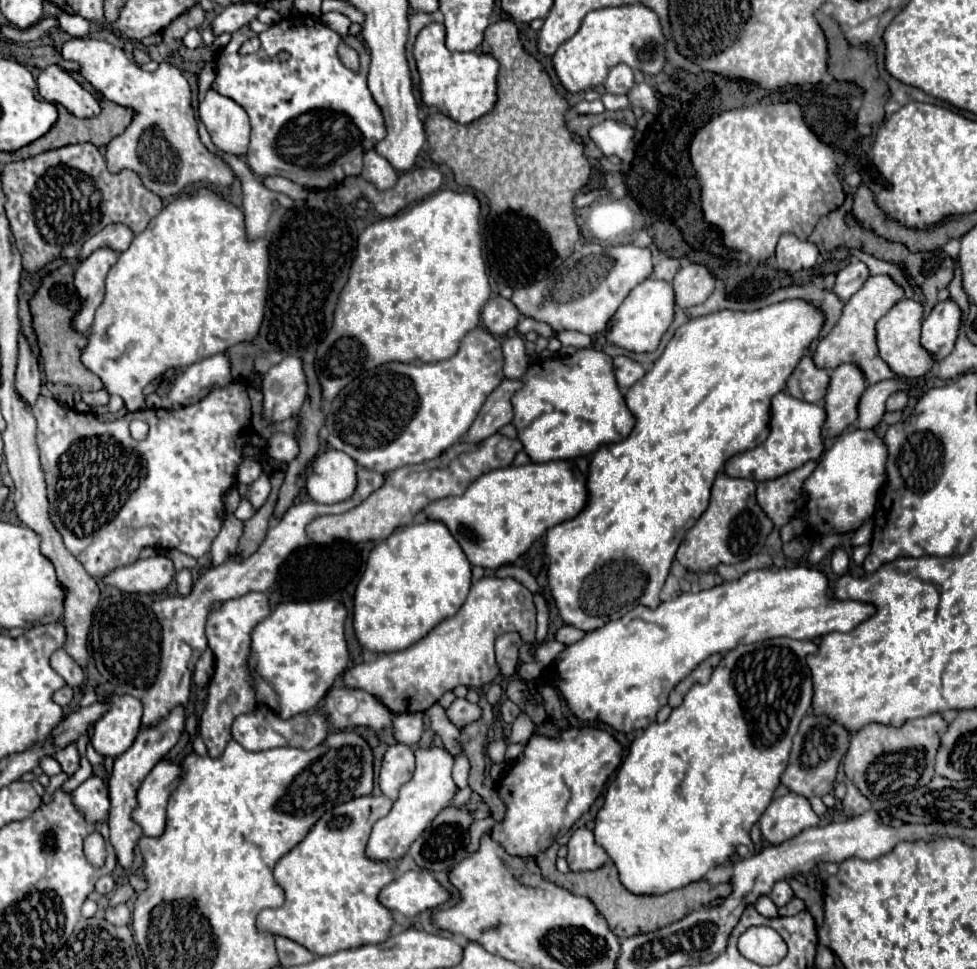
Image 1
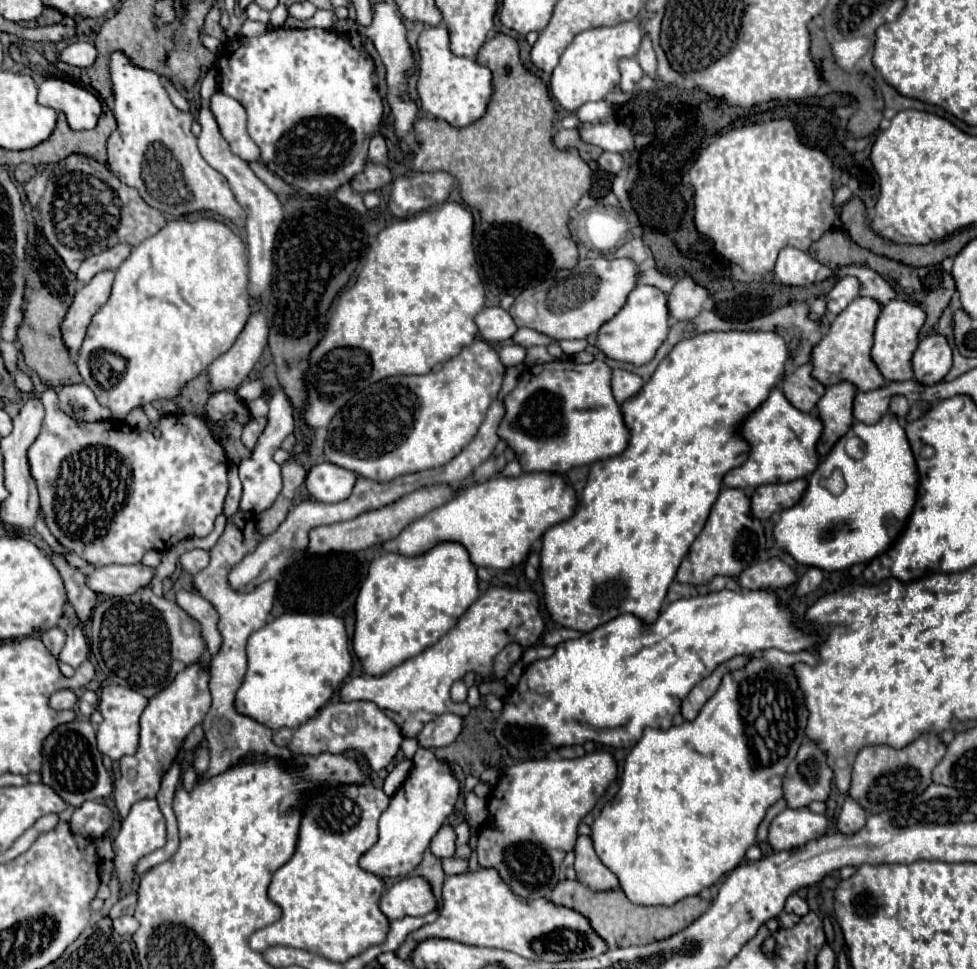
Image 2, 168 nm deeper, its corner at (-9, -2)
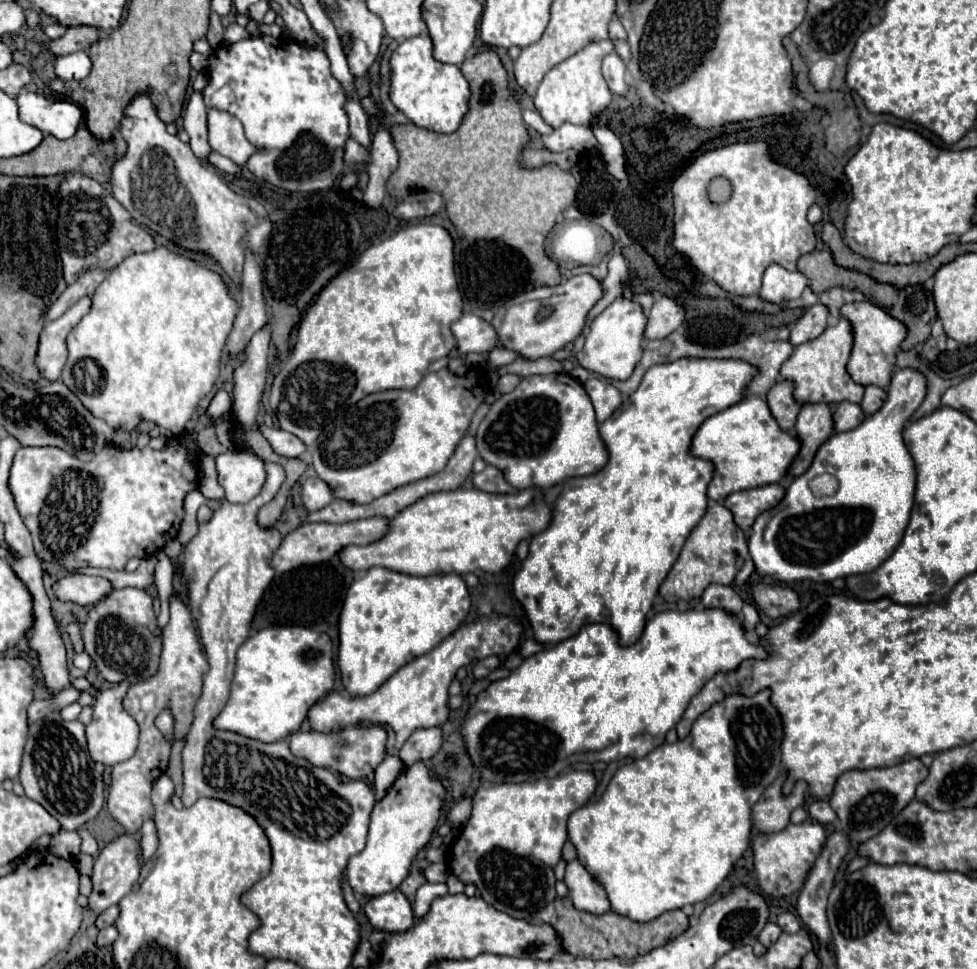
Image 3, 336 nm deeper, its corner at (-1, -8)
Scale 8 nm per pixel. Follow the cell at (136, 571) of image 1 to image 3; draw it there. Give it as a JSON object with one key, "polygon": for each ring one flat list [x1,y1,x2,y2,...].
{"polygon":[[66,574,52,586,54,594,62,602,78,602,80,606,96,604,104,594,112,592,112,586,104,578,84,576,84,574]]}

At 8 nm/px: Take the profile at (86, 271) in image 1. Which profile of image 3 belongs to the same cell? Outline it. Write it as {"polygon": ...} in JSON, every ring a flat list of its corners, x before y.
{"polygon":[[82,298,72,308,68,308,58,320,46,322,40,344,36,352,36,368,40,370,42,378,54,382,60,378,64,362,68,358,68,348,64,346,68,332,80,322,80,318,90,310,90,298]]}

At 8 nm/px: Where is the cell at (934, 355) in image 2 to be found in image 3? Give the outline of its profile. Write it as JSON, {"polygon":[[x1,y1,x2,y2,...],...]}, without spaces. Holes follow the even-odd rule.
{"polygon":[[910,368,898,370,890,380,888,398,876,414,866,416,854,430,832,434,830,440,820,446,806,474,796,478,784,500,770,510,770,520,754,522,748,550,756,574,772,576,778,582,830,582,872,572,896,550,904,536,904,526,908,526,916,488,914,460,902,440,902,430,924,396,924,376],[826,462,830,464,830,474,838,480,838,490,834,496,816,498,808,488,808,480,828,472],[786,556,792,556,794,562,788,562]]}

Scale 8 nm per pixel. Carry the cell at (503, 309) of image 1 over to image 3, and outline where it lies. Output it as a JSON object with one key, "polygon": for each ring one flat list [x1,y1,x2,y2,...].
{"polygon":[[462,314,462,318,458,318,450,330,456,338,456,348,460,354,486,354,496,346,494,328,474,314]]}

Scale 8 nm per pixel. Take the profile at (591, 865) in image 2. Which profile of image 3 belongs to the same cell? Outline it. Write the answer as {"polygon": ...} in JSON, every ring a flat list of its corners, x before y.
{"polygon":[[578,860,568,862,564,882,570,890,570,900,578,910,590,914,606,914,610,910,604,888,588,874,588,870]]}

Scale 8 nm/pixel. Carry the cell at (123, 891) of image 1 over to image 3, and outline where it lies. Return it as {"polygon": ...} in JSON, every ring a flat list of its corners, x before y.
{"polygon":[[110,906,110,908,106,908,106,910,96,918,96,928,102,930,102,928,114,924,116,918,118,918,118,906]]}

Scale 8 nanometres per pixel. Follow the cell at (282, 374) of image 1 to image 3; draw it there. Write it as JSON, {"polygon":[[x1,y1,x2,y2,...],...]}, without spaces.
{"polygon":[[226,452,216,456,218,484,230,502,250,502,264,484,264,462,256,454]]}

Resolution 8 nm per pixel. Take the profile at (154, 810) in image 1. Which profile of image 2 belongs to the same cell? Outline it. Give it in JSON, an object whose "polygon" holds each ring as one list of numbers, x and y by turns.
{"polygon":[[144,798,140,802,136,802,130,808,130,814,124,818,122,830,116,836,116,840,114,840,114,852,116,852,114,868,116,868,118,876,120,876,124,892,130,890,130,882,134,878,134,866,136,866,136,862,142,856,150,854,152,850,162,848,164,844,166,844,166,820,164,820,164,814,158,808,158,800,156,798]]}

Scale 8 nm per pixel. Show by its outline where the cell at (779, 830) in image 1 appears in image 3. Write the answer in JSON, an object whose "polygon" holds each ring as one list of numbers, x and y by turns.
{"polygon":[[806,820,802,824,788,824,782,832,776,834,758,834,752,842,752,854,754,854,756,880,764,896,784,898,798,892,814,860,818,858,824,842,826,842,824,828,814,820]]}

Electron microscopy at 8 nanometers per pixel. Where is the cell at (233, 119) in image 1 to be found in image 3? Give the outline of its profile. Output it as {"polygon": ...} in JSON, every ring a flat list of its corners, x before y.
{"polygon":[[216,108,208,110,208,142,212,150,230,158,238,166,244,166,256,152,256,146,246,140,240,120]]}

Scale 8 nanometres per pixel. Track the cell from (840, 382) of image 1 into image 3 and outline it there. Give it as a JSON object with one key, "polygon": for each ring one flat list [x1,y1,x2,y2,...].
{"polygon":[[806,404,802,406,796,420,796,438,800,440,800,452,790,464,786,476,796,478,808,470,816,450,832,436,834,422,830,408,826,404]]}

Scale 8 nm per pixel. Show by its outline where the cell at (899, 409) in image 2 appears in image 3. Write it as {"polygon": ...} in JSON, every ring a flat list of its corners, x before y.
{"polygon":[[866,386,866,392,864,392,864,398,860,402,860,408,866,416,874,414,882,404,884,404,884,398,886,398,886,392,878,386]]}

